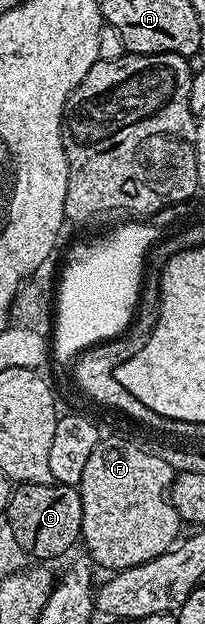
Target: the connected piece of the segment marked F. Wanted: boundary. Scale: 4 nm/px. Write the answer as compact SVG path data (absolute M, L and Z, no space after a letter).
M105 437L90 452L78 487L82 500L80 537L88 549L87 557L97 567L107 572L134 568L177 545L182 523L170 497L173 477L173 468L165 460L124 438Z

